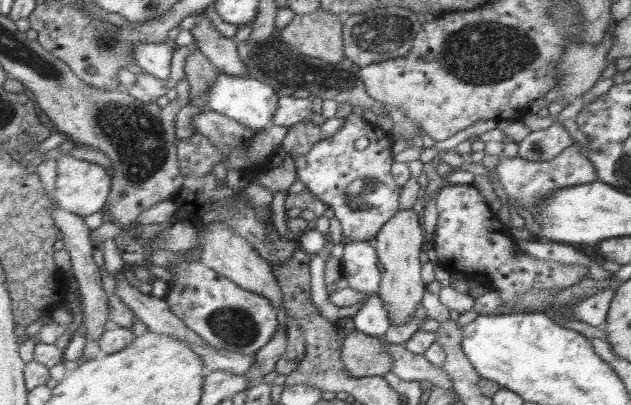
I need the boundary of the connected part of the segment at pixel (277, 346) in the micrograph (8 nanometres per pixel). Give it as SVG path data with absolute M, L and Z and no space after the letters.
M278 326L276 333L256 353L256 365L245 374L250 387L263 380L266 374L274 371L276 362L283 356L287 349L288 336L285 329Z

